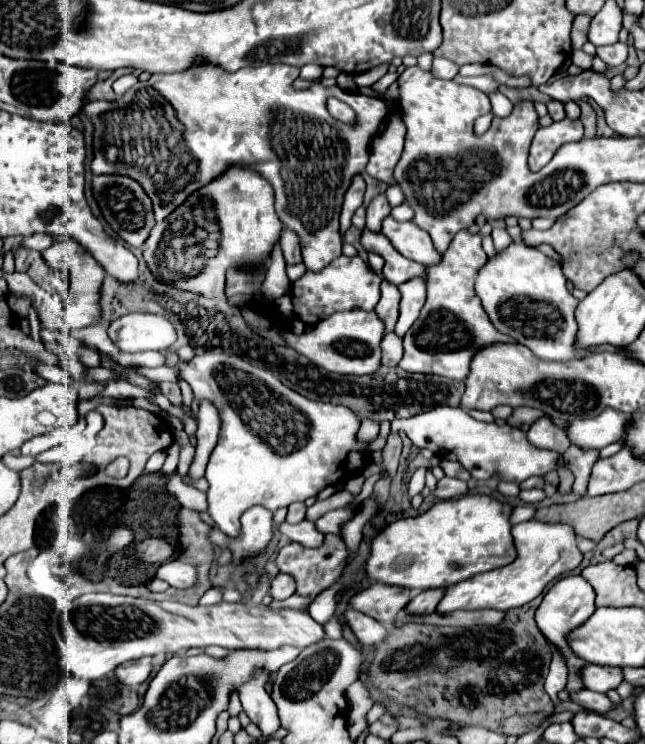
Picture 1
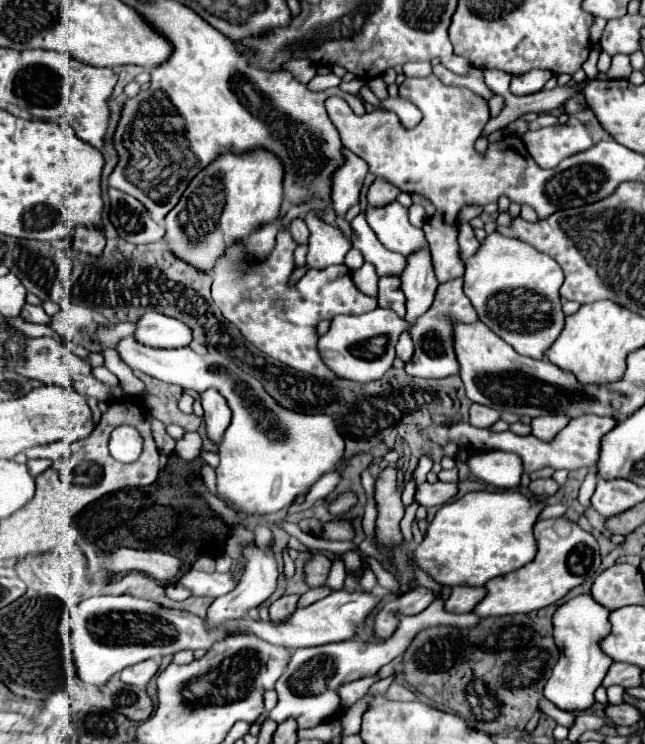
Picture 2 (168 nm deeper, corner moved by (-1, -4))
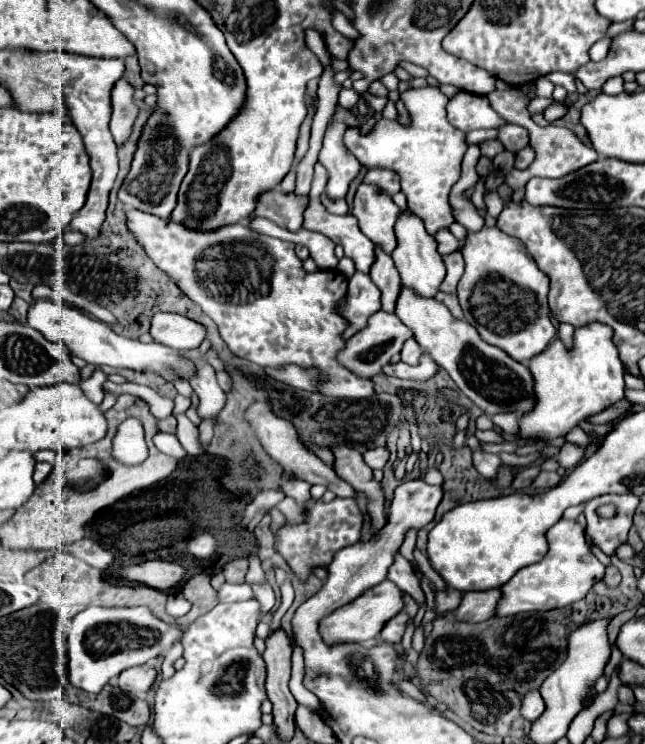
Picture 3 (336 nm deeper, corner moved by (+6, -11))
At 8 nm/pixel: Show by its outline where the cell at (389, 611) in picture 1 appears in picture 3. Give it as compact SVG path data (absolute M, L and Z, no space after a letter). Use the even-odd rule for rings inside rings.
M445 588L441 592L437 592L437 610L439 612L447 612L447 610L455 610L457 604L461 604L461 596L463 592L453 590L453 588Z

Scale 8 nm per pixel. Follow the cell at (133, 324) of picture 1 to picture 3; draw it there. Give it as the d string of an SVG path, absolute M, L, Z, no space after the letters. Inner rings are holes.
M157 312L151 320L151 336L169 348L191 350L197 348L205 338L205 328L173 312Z

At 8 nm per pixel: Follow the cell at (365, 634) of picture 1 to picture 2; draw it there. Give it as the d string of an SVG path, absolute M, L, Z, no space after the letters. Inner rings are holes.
M388 609L378 611L378 615L374 619L374 635L378 639L388 639L394 631L396 631L396 627L394 627L394 613L388 611Z

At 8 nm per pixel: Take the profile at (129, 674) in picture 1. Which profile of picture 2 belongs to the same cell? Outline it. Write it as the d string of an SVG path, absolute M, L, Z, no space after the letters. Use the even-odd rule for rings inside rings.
M142 661L136 663L128 669L124 669L124 673L120 673L120 681L126 685L136 685L136 687L146 687L148 681L156 675L158 671L158 663L156 661Z

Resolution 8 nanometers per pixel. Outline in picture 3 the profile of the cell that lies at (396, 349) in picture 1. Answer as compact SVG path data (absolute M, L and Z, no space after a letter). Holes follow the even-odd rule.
M407 340L401 350L401 360L407 364L419 364L419 358L423 354L423 348L417 344L417 340Z

